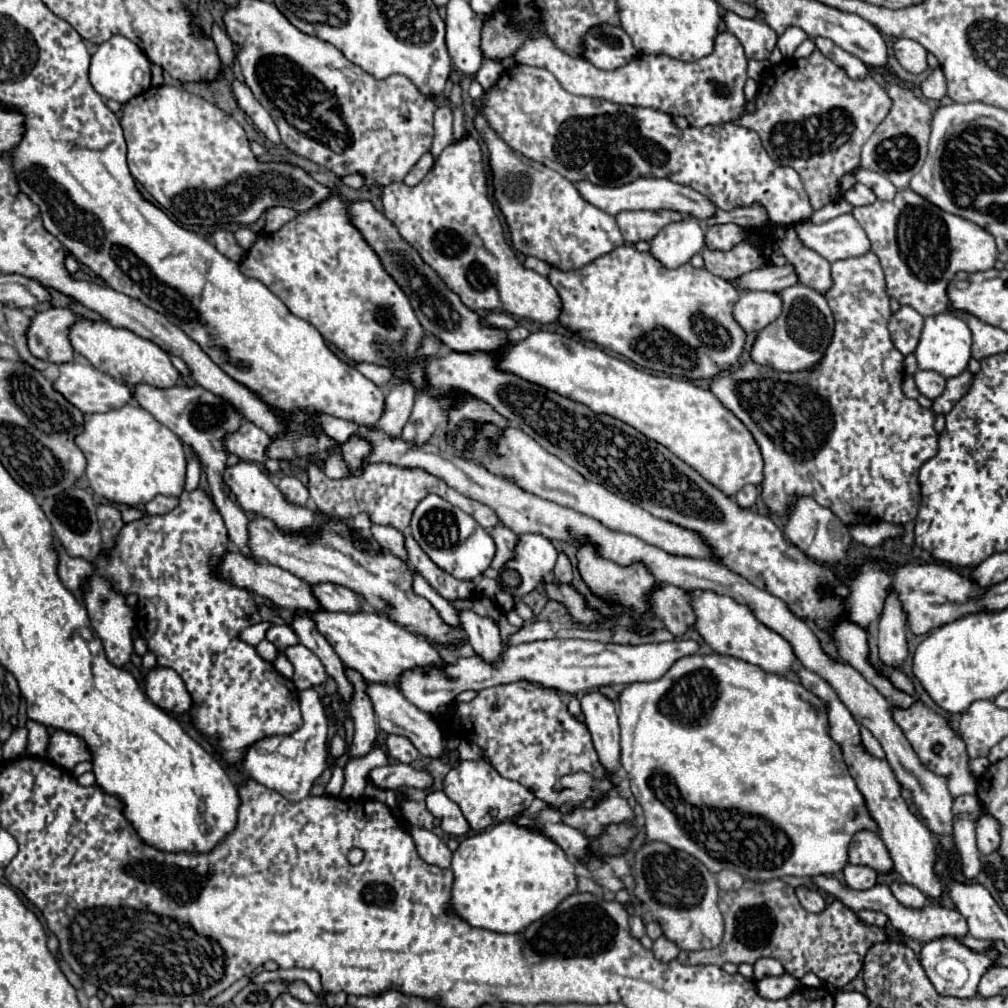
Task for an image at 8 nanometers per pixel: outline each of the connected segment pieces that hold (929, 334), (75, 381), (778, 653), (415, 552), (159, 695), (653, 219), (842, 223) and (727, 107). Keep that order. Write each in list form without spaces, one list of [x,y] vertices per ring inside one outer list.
[[[949,311],[925,317],[925,327],[921,333],[921,341],[915,349],[915,357],[917,357],[919,369],[933,369],[947,379],[961,375],[967,369],[967,363],[971,359],[971,329],[967,321]]]
[[[63,363],[59,365],[59,377],[53,381],[55,391],[59,391],[71,405],[83,413],[105,413],[125,403],[131,403],[131,389],[125,383],[117,383],[111,375],[105,375],[91,367],[89,363]]]
[[[695,589],[695,591],[689,591],[689,595],[691,595],[693,613],[697,617],[695,629],[715,653],[737,657],[741,661],[761,667],[767,673],[783,675],[793,667],[797,657],[795,657],[791,645],[779,633],[775,633],[769,627],[765,627],[763,623],[759,623],[747,605],[741,605],[727,595],[717,595],[713,591]]]
[[[411,535],[405,537],[405,545],[407,545],[407,553],[409,553],[409,565],[413,569],[417,569],[427,583],[441,595],[445,597],[449,603],[459,601],[459,599],[469,599],[475,591],[475,583],[473,581],[459,581],[453,575],[445,573],[443,569],[439,569],[425,553],[423,549],[415,543],[415,539]]]
[[[155,667],[145,677],[145,695],[163,711],[185,713],[191,707],[191,697],[179,679],[179,675],[169,667]]]
[[[621,211],[615,219],[625,243],[635,245],[637,241],[651,241],[667,223],[679,221],[681,215],[677,211]]]
[[[851,213],[839,215],[823,225],[803,221],[795,225],[795,231],[805,247],[823,255],[829,263],[847,257],[859,257],[870,250],[871,244],[863,227],[859,227]]]
[[[533,31],[527,43],[513,57],[517,63],[543,67],[555,75],[563,89],[573,95],[597,97],[619,105],[651,107],[673,117],[685,117],[691,127],[723,125],[737,119],[745,109],[743,85],[747,81],[747,57],[741,43],[729,31],[717,33],[715,49],[711,55],[699,61],[679,61],[669,55],[637,55],[627,67],[619,67],[613,73],[597,69],[587,59],[573,59],[559,51],[545,33]]]

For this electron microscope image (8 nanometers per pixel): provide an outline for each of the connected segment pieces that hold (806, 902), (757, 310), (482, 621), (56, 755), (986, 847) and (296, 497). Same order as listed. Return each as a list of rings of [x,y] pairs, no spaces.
[[[801,885],[801,887],[795,889],[795,893],[797,893],[799,903],[801,903],[807,911],[811,911],[811,913],[819,913],[819,911],[823,911],[825,901],[823,901],[823,897],[821,897],[817,891],[813,891],[811,887]]]
[[[743,291],[735,309],[733,319],[743,327],[745,333],[761,331],[779,317],[781,299],[769,291]]]
[[[461,609],[459,619],[475,653],[485,661],[497,661],[503,645],[501,645],[501,635],[495,619],[481,617],[471,609]]]
[[[53,731],[51,733],[49,745],[47,745],[47,757],[55,765],[59,765],[67,771],[71,771],[77,763],[91,759],[85,741],[73,733],[67,733],[67,731]]]
[[[983,813],[977,821],[977,849],[983,855],[991,855],[997,849],[999,841],[1001,841],[999,839],[999,823],[991,815]]]
[[[293,475],[283,477],[281,483],[279,483],[279,489],[283,491],[283,495],[287,495],[287,501],[291,501],[291,503],[305,505],[305,503],[309,501],[309,491],[307,491],[307,487],[303,485],[303,481],[299,481],[299,479],[293,477]]]

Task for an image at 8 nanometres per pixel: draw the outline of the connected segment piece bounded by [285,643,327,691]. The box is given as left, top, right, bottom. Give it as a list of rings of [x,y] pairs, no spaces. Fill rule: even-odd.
[[[301,643],[291,645],[285,649],[287,659],[291,661],[291,665],[295,667],[295,675],[297,675],[297,689],[307,689],[307,687],[315,687],[321,685],[327,679],[325,667],[323,663]]]

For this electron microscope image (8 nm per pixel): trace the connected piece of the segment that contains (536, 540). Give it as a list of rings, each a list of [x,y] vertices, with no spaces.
[[[539,533],[521,535],[515,547],[517,561],[507,561],[499,569],[501,589],[517,597],[535,591],[535,587],[547,577],[547,573],[553,571],[557,555],[557,549],[547,537]]]

